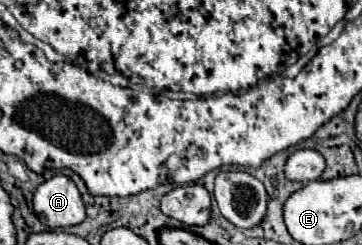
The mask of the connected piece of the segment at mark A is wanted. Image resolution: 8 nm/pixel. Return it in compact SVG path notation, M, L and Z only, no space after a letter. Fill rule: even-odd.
M53 176L39 184L33 194L33 208L49 228L67 228L85 220L81 194L67 176Z

